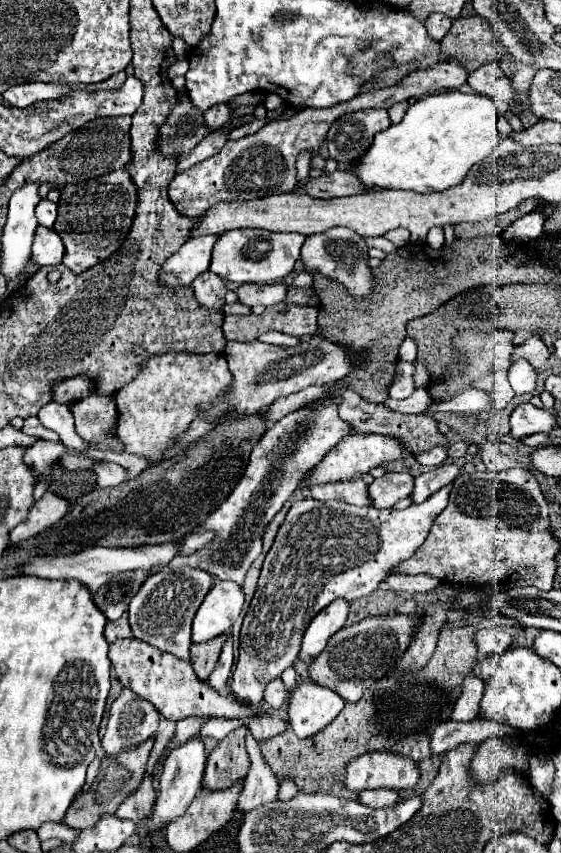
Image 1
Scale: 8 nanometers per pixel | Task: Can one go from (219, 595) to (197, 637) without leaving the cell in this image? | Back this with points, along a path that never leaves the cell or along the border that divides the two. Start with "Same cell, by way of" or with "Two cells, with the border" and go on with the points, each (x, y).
Same cell, by way of (213, 612)

